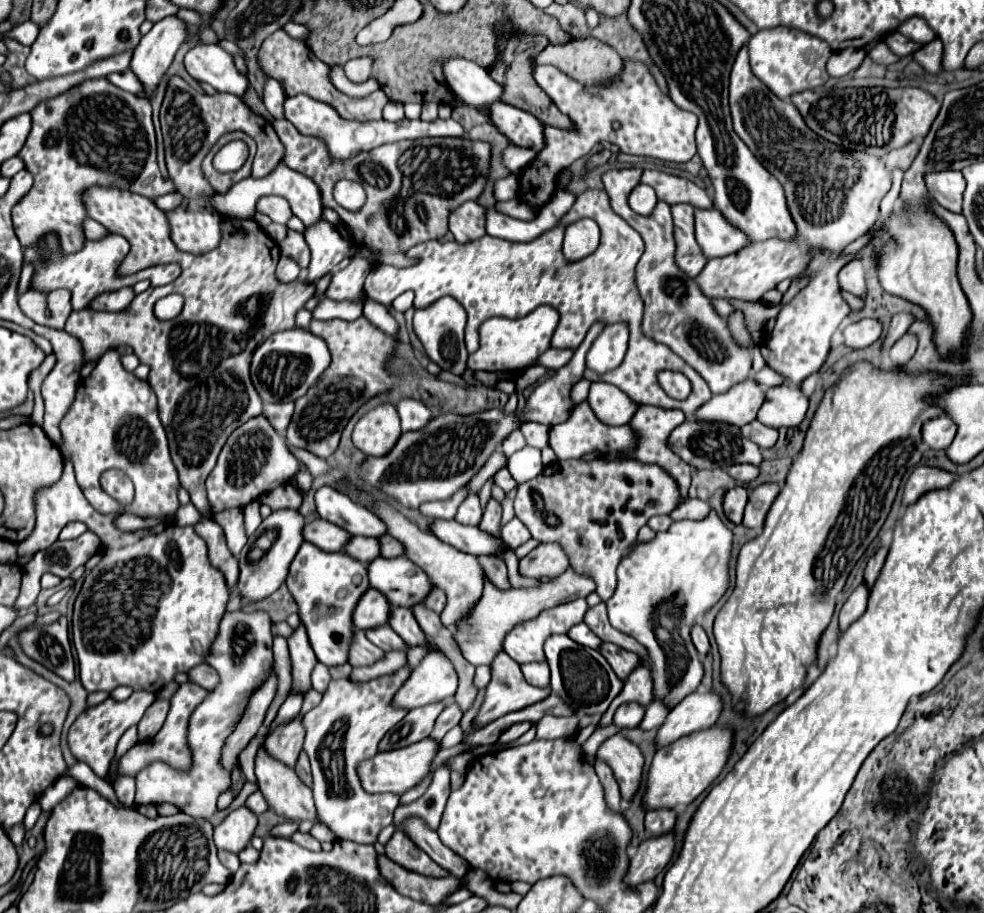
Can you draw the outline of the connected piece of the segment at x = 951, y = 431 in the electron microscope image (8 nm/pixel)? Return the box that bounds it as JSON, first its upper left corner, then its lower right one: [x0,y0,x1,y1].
[923,415,957,449]

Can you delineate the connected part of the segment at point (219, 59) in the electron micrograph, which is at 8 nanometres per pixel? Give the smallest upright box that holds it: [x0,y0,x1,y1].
[185,43,249,97]

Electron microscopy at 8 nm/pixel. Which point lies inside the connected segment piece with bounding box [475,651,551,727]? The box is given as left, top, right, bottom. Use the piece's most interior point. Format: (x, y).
(508, 691)

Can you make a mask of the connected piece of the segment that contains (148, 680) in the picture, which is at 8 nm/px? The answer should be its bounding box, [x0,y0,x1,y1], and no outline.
[19,461,229,693]

